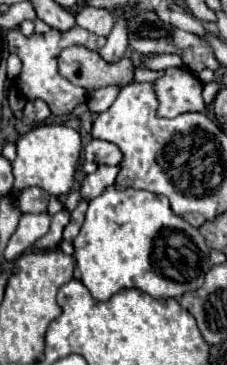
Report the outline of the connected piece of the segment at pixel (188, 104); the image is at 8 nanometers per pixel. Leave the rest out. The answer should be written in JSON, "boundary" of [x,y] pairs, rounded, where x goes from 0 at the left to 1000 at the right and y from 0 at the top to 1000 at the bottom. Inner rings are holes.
{"boundary":[[[749,186],[678,225],[678,252],[705,279],[687,318],[775,323],[811,307],[899,307],[890,225],[819,186]]]}

